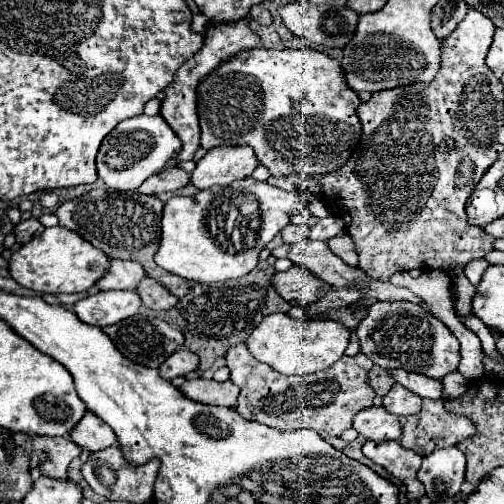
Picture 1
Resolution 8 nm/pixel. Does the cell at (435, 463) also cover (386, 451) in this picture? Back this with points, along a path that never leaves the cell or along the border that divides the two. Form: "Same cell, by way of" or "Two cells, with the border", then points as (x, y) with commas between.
Two cells, with the border (422, 458), (421, 468), (418, 470), (417, 477), (418, 480), (422, 482), (422, 484), (424, 485), (424, 496)

